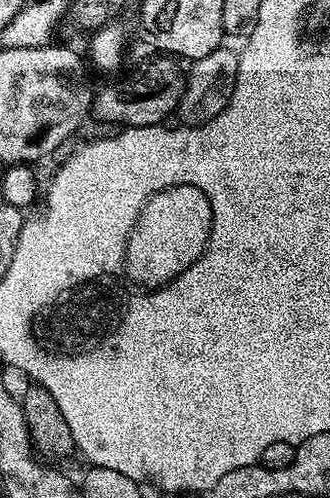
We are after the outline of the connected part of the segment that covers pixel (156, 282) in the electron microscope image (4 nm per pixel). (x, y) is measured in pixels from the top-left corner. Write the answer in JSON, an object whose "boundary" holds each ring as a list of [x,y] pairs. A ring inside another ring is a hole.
{"boundary":[[[191,185],[161,189],[139,208],[136,223],[126,240],[125,276],[130,276],[135,281],[133,284],[143,290],[158,289],[200,259],[209,234],[210,203],[199,189]]]}

